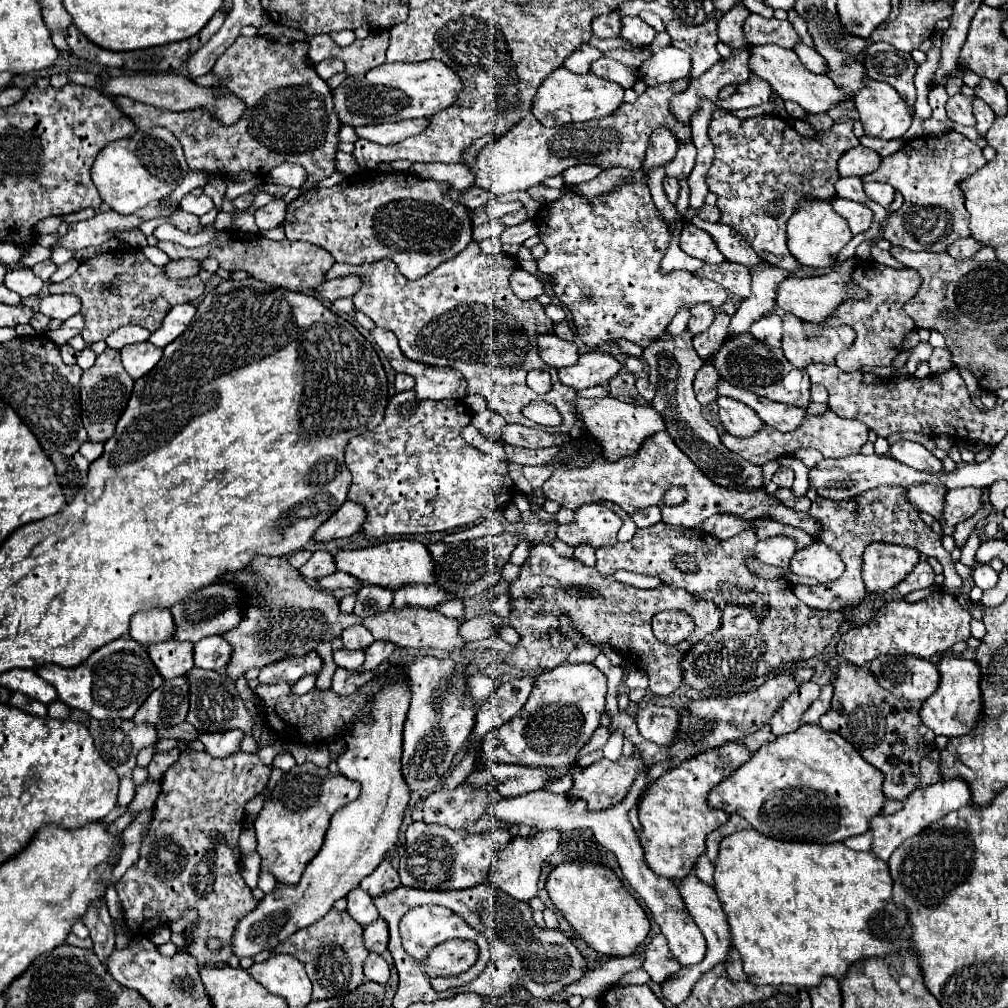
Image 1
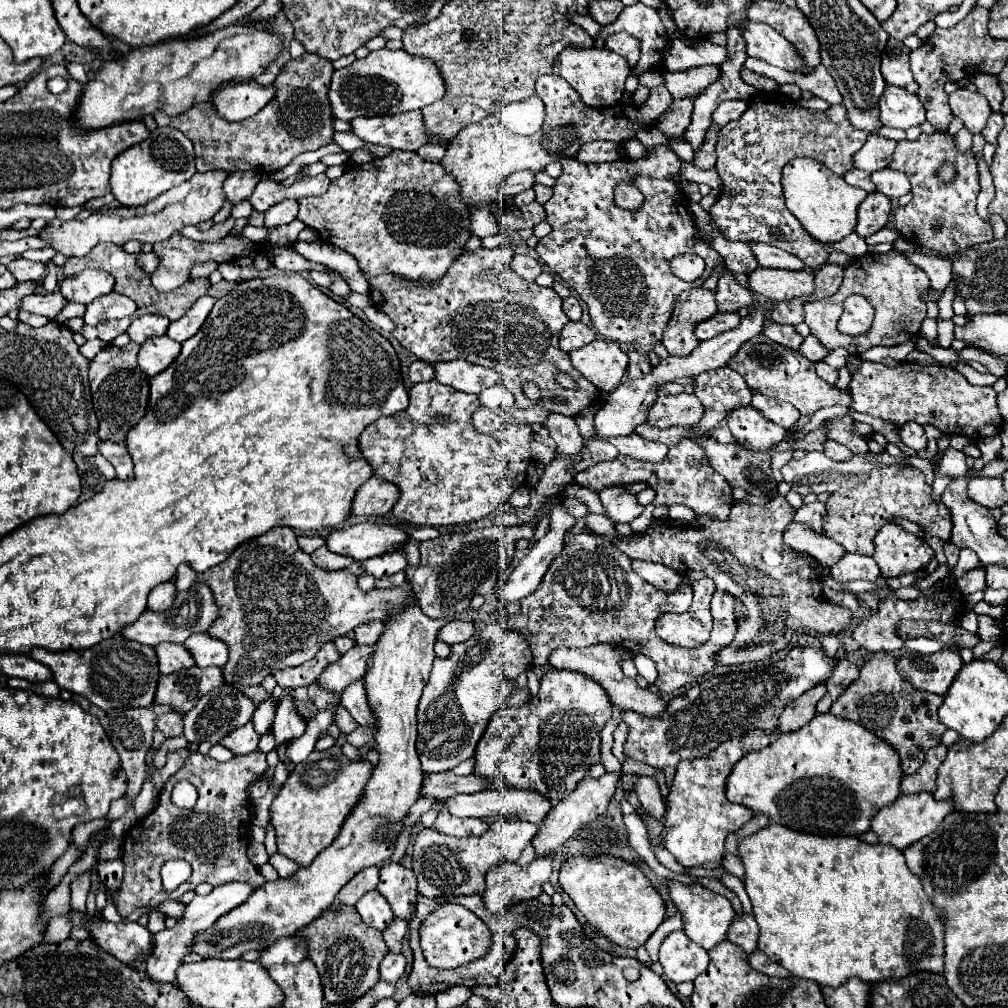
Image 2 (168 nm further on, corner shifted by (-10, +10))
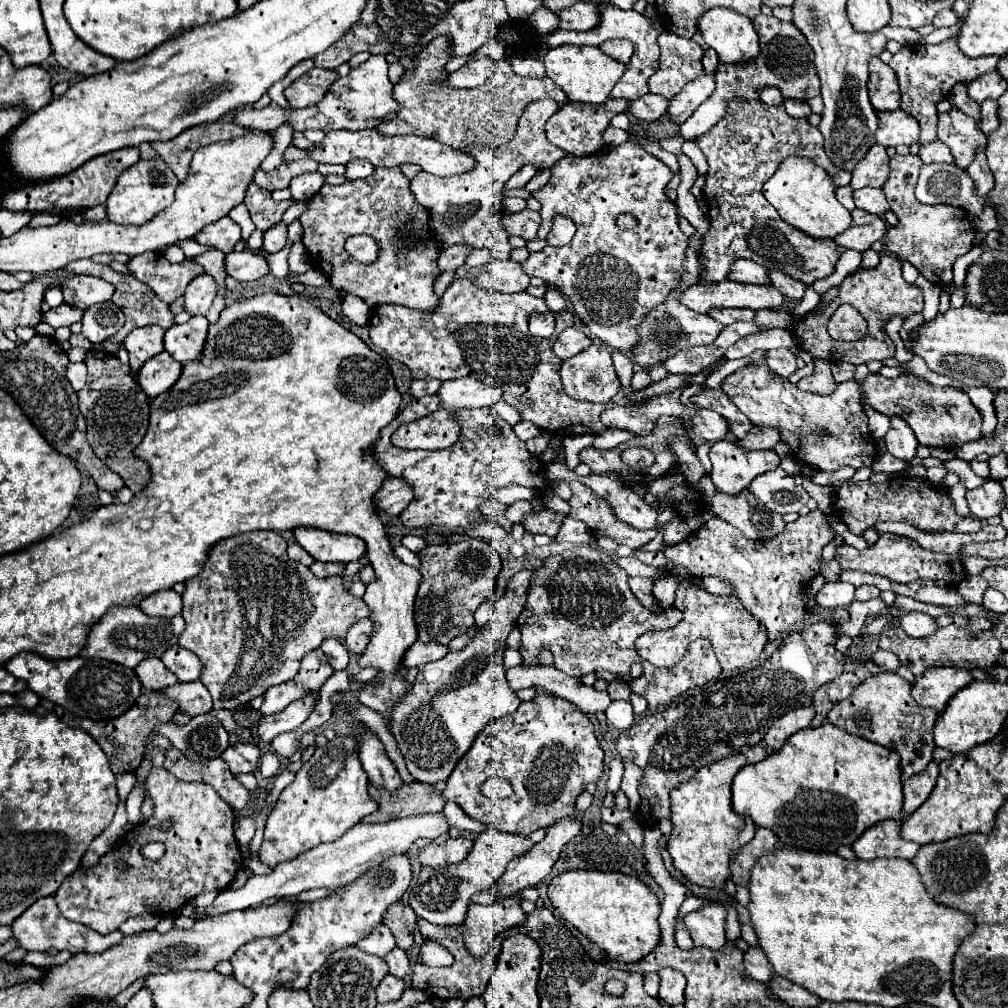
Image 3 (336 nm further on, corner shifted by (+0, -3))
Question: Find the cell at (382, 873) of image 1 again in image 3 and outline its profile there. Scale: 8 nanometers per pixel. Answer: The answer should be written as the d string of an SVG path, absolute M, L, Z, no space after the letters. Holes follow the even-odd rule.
M403 901L393 903L383 917L383 923L391 929L391 933L395 935L397 947L401 949L411 947L413 933L415 933L415 921L417 921L415 911L409 905L405 905Z

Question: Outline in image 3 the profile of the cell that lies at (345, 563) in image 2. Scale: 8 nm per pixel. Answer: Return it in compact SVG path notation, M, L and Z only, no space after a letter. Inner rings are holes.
M315 561L311 565L311 571L315 577L323 579L323 577L333 577L333 575L343 575L345 565L343 563L319 563L319 561Z

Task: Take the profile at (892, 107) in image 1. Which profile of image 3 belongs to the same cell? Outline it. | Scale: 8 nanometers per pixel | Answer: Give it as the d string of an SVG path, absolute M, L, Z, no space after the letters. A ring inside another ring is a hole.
M903 109L879 111L877 115L879 115L877 143L885 145L885 147L917 143L917 139L919 139L919 123L915 121L915 117L911 117Z

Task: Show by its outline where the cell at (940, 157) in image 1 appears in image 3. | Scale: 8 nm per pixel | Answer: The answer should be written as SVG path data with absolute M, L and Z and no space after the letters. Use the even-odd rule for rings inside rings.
M895 155L891 157L891 173L883 185L883 193L897 213L899 223L891 227L885 235L887 251L895 253L897 257L915 265L931 283L935 285L949 285L953 279L953 263L957 257L965 255L973 247L975 229L969 215L963 209L953 205L925 205L915 199L915 181L921 171L921 157L919 155Z

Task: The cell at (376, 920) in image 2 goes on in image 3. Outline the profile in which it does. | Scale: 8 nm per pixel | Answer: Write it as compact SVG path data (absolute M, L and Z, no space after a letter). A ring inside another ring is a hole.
M379 923L371 929L371 933L367 933L359 943L357 947L365 953L371 953L371 955L377 955L377 957L383 957L387 951L391 951L391 947L395 947L395 937L391 935L391 931Z

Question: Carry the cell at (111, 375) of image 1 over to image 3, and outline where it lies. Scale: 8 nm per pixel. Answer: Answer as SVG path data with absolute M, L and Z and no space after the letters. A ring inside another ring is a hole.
M89 349L85 365L89 369L87 383L81 391L77 391L77 395L81 415L87 423L87 441L93 453L111 471L115 471L133 493L139 493L139 489L143 489L147 483L149 469L143 465L143 461L133 457L133 449L141 443L149 425L149 397L135 381L131 367L123 365L115 355Z

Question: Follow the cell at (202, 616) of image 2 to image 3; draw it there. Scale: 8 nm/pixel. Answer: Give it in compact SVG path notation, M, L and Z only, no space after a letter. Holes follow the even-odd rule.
M115 607L107 611L107 617L95 629L91 629L91 637L87 647L83 649L83 657L99 657L107 661L115 661L127 667L137 667L143 659L161 657L169 647L179 641L179 635L185 631L185 621L181 615L175 617L149 617L139 607Z

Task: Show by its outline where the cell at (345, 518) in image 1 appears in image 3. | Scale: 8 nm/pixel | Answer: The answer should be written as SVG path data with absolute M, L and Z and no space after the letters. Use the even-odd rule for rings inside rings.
M387 477L375 495L375 509L387 513L389 517L395 517L411 503L411 499L413 499L413 493L407 483Z

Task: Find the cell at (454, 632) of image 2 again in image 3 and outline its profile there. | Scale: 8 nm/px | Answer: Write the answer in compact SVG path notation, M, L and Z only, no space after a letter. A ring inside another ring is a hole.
M417 641L415 645L411 645L411 649L407 651L405 655L405 667L423 667L425 663L431 663L431 661L437 661L441 659L443 655L449 653L449 647L447 645L441 645L441 643L423 643L423 641Z

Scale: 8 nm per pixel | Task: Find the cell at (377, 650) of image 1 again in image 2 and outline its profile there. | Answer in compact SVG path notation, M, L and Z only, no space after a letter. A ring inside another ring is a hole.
M359 644L353 646L337 662L329 664L325 672L321 672L321 676L317 678L319 688L341 694L353 680L359 680L365 676L367 658L371 656L371 652L373 652L373 646L359 646Z

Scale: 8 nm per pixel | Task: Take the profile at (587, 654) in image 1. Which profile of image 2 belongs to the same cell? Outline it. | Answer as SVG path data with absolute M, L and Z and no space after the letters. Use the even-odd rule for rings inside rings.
M595 644L589 648L557 648L549 658L549 666L591 676L591 680L597 680L597 684L605 686L605 692L611 704L615 704L621 710L633 710L633 712L641 712L647 716L659 716L659 712L665 710L665 702L659 698L659 694L651 692L649 688L639 688L635 680L627 678L621 672L619 658L621 658L621 648L609 646L609 644Z

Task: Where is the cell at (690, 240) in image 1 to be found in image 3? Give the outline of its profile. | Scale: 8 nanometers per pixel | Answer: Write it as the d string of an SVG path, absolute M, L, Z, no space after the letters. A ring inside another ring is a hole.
M737 259L731 265L731 271L727 273L727 279L739 281L739 283L769 283L767 271L751 259Z

